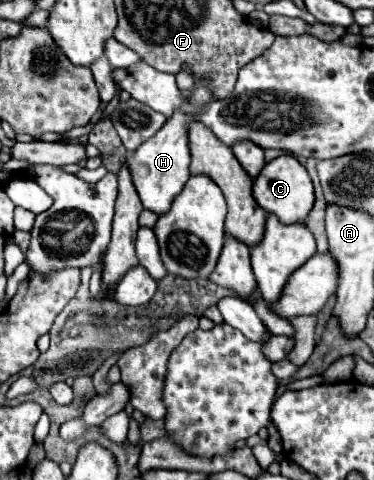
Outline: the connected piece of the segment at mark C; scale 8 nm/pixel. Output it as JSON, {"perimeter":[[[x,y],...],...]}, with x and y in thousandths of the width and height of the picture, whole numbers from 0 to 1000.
{"perimeter":[[[743,325],[717,338],[679,375],[674,404],[711,446],[738,446],[754,467],[813,467],[840,429],[840,388],[818,350],[786,325]]]}

